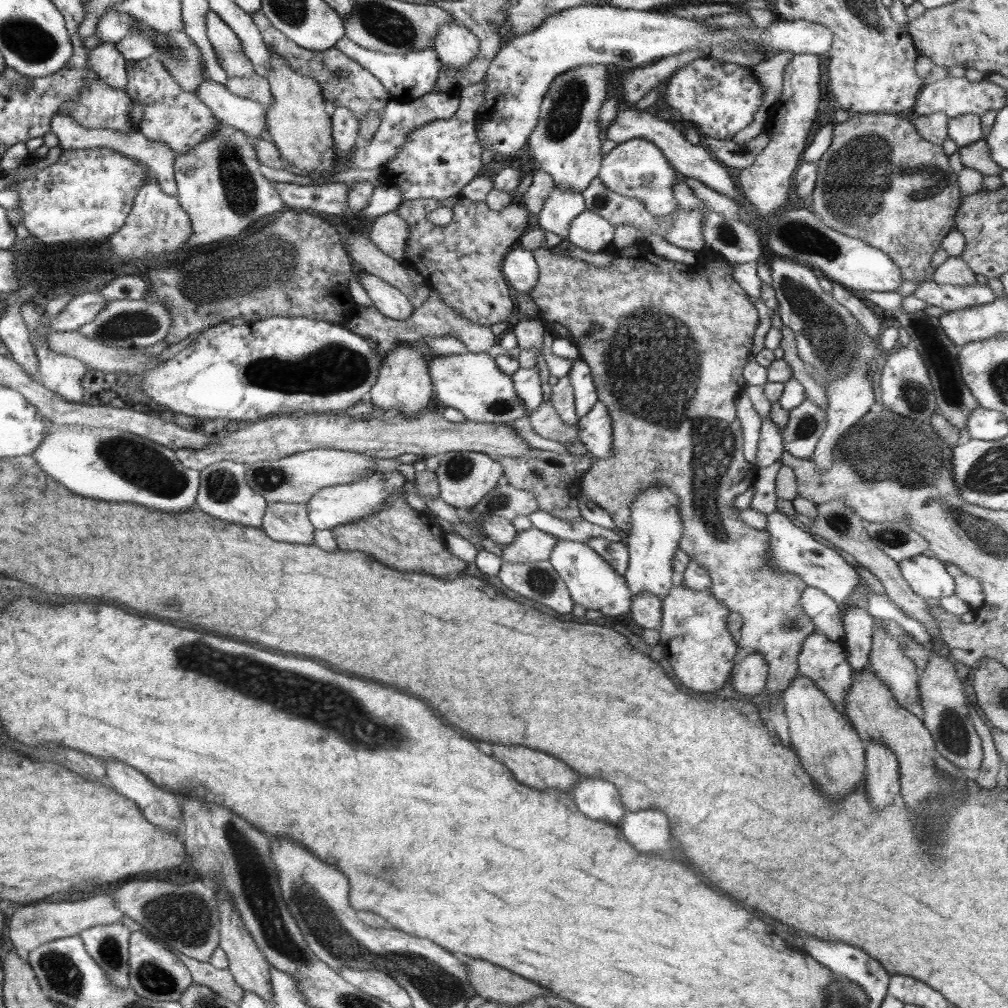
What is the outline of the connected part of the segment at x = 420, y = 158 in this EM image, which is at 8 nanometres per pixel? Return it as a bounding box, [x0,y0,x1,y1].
[384,81,487,201]

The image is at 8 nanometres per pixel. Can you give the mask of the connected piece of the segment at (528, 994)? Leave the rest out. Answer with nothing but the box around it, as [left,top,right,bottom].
[464,957,554,1006]

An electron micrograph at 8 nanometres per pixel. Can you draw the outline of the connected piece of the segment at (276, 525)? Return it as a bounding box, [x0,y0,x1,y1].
[261,502,314,544]

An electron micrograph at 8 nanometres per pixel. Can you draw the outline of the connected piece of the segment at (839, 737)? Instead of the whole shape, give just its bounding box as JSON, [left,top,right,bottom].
[781,673,865,800]

